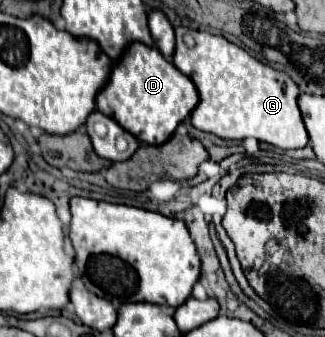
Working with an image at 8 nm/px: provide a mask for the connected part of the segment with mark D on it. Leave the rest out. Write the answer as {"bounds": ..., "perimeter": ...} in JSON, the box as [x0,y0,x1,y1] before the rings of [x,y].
{"bounds":[96,42,198,144],"perimeter":[[[142,42],[126,46],[118,62],[114,62],[108,82],[96,96],[98,110],[116,120],[142,144],[164,144],[196,104],[198,92],[194,82],[176,70],[176,66],[168,62],[158,48]]]}

